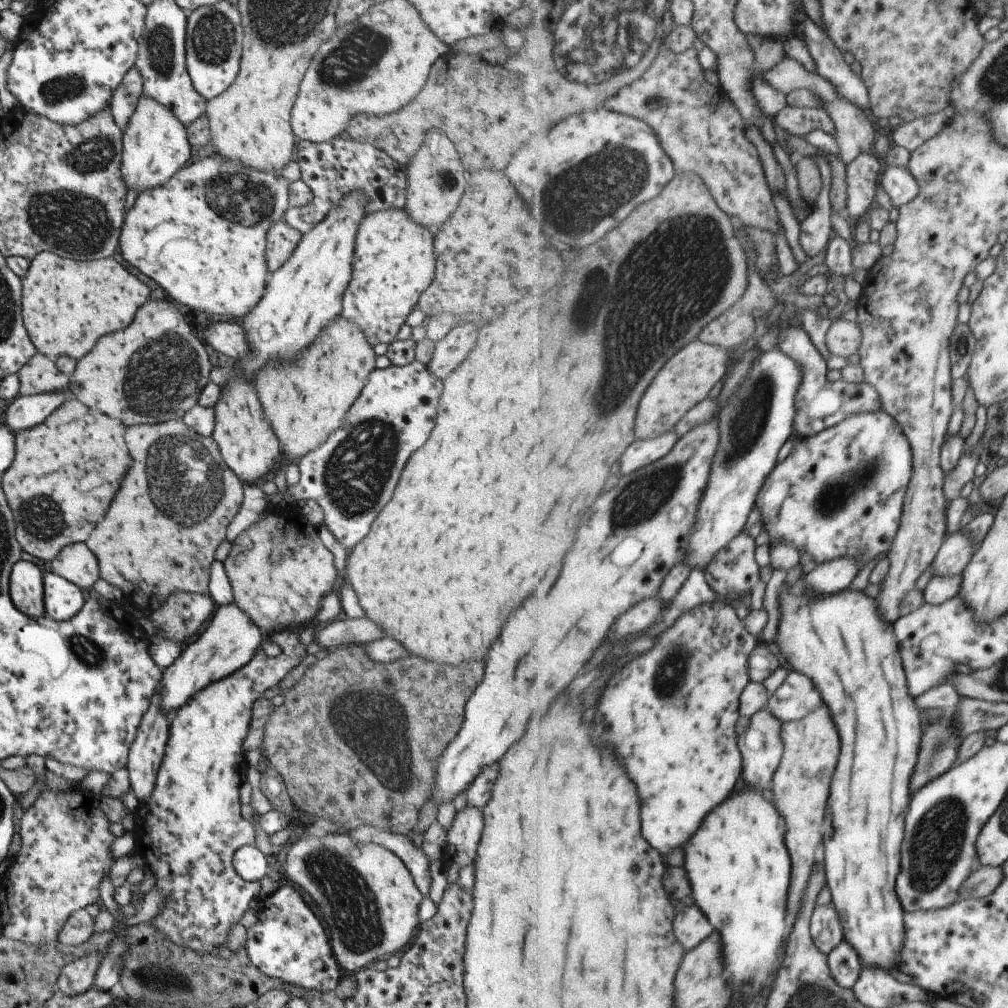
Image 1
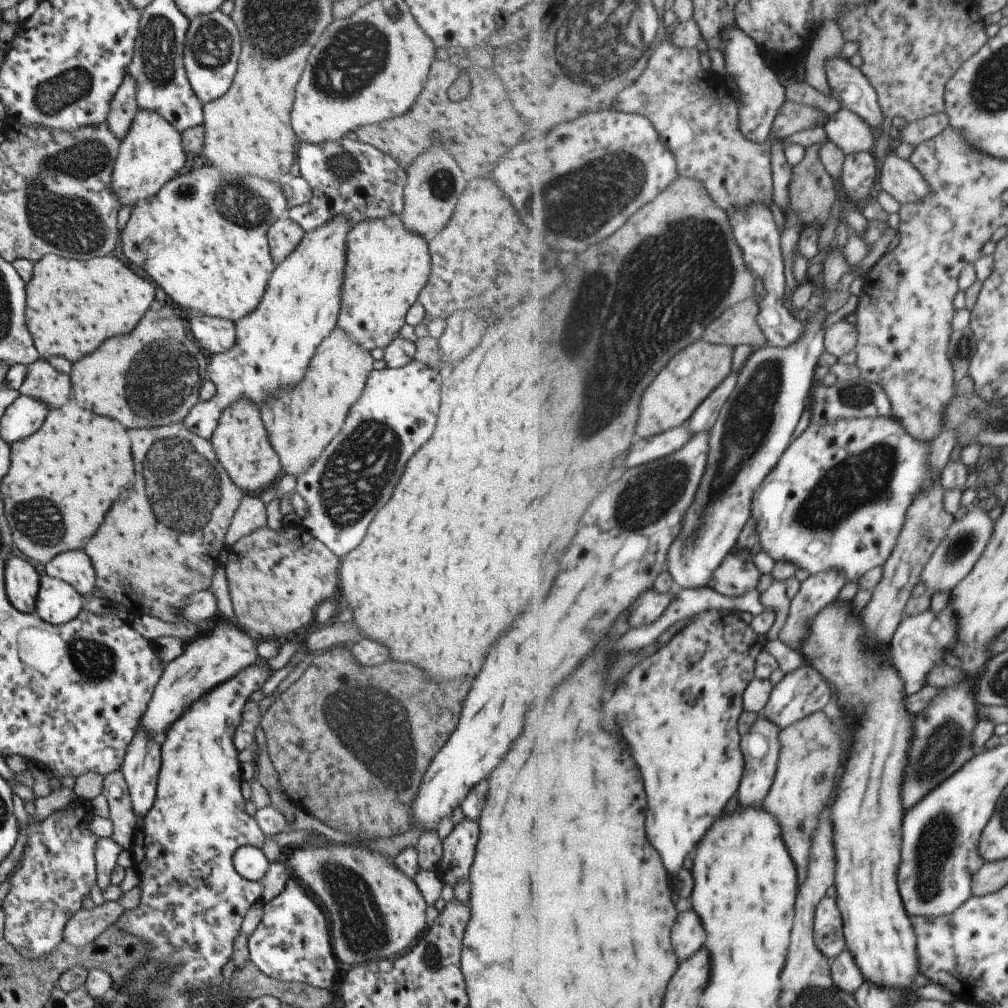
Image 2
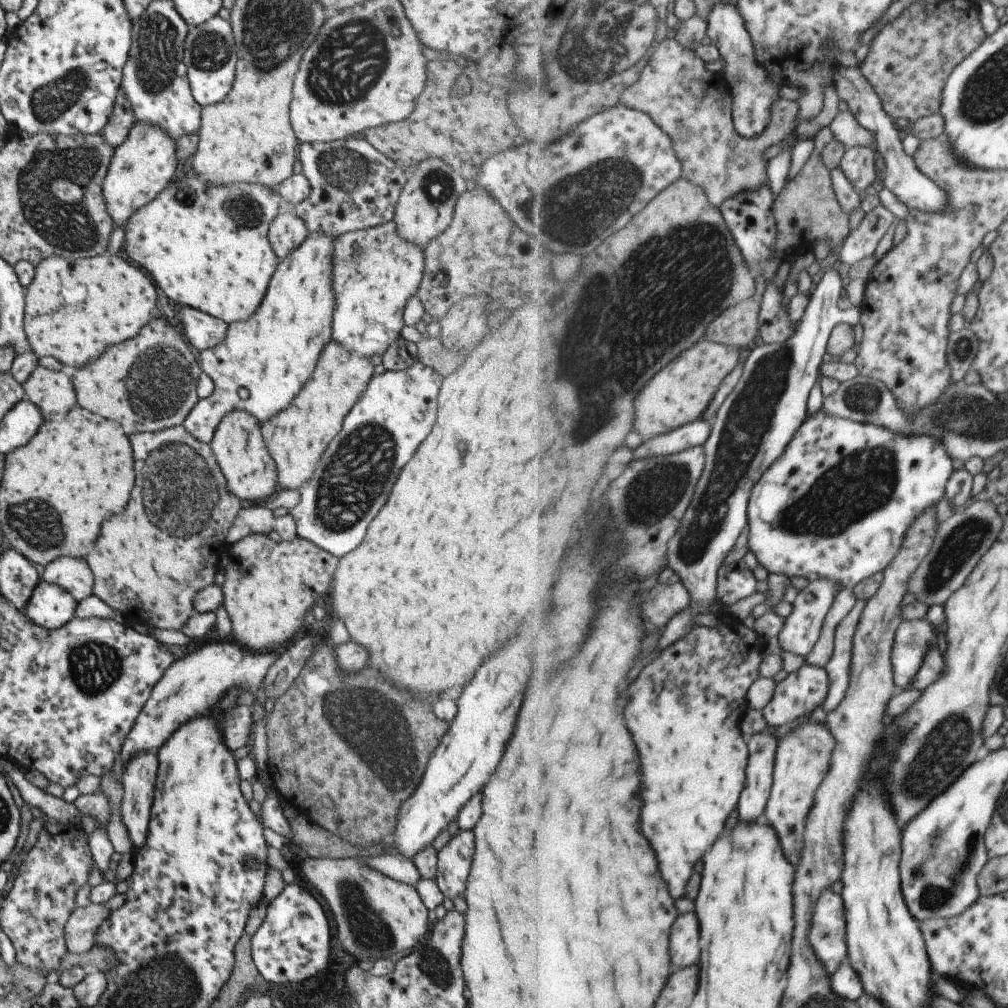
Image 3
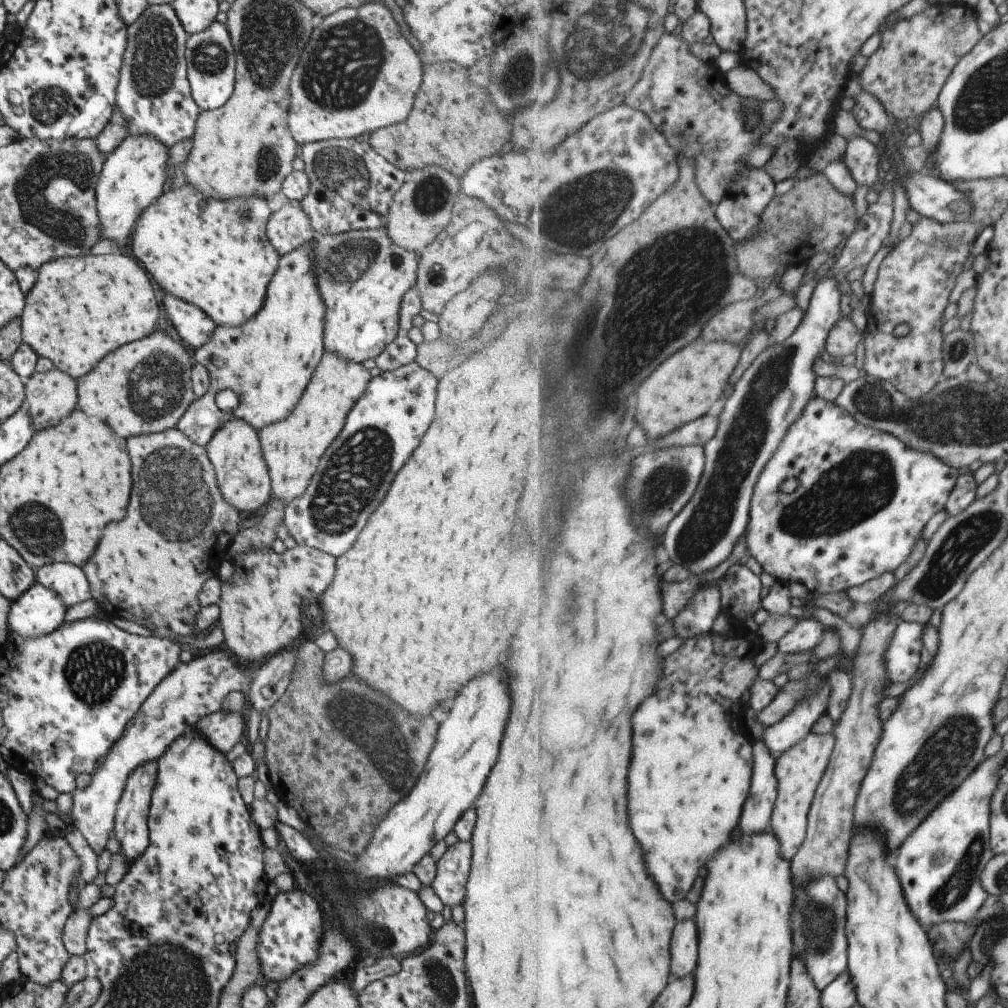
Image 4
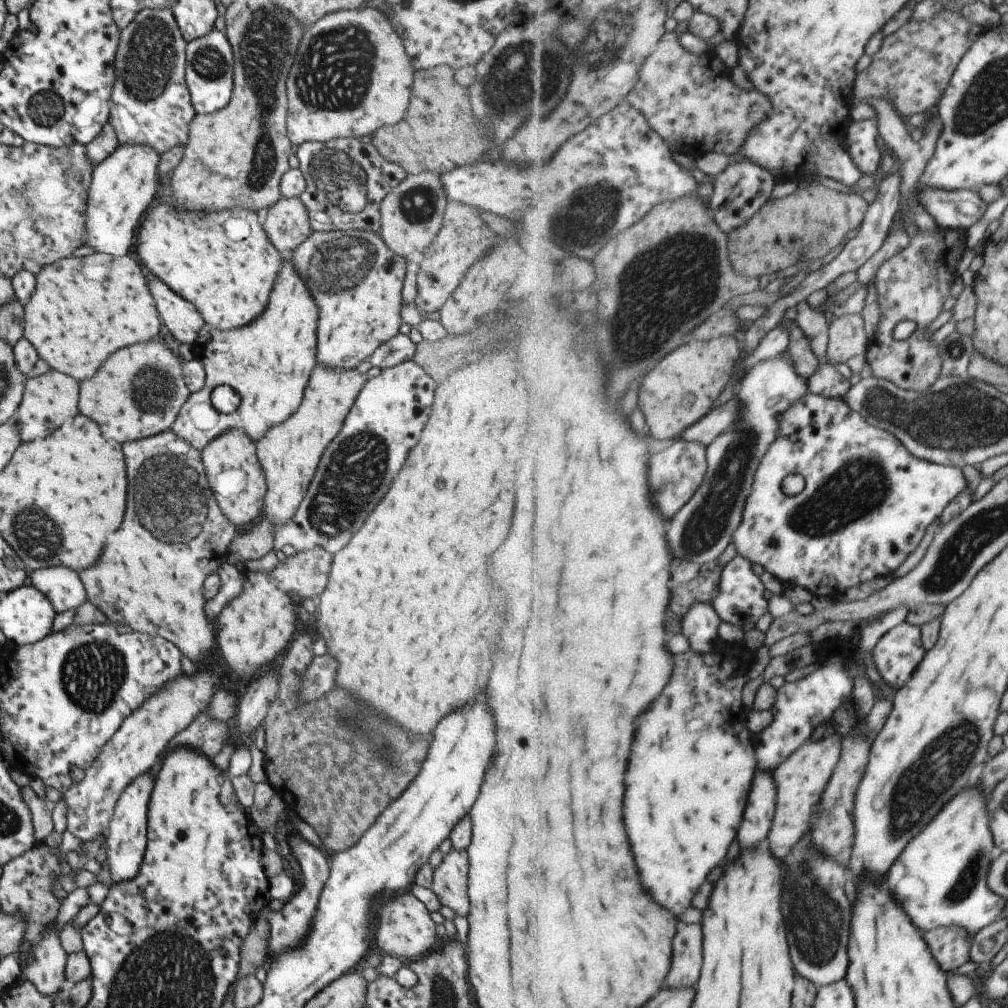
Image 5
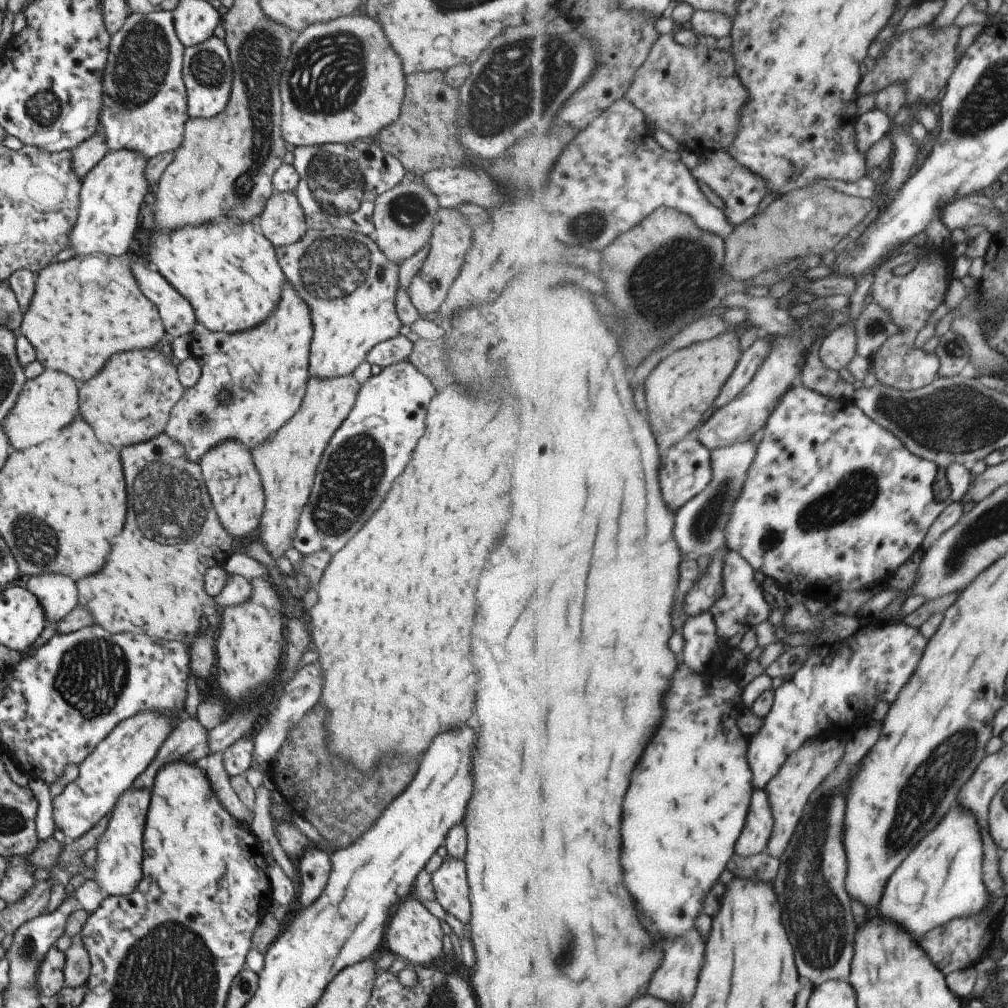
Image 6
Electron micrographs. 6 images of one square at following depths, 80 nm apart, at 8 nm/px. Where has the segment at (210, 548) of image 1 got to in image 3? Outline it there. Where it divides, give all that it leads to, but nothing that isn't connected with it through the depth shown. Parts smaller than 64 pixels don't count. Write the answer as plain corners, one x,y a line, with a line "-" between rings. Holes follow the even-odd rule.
183,425
131,434
129,444
133,450
135,470
131,498
123,512
105,518
95,546
85,556
93,575
92,594
120,610
130,622
147,622
161,630
180,630
180,626
193,615
194,594
214,582
215,573
220,569
227,550
225,535
244,504
228,491
208,443
193,438

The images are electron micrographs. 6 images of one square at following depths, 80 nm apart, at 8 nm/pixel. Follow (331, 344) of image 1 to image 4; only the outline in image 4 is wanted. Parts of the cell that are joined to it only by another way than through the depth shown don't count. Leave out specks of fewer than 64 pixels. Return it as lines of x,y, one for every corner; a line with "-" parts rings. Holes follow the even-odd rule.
323,354
321,362
317,364
309,384
305,386
301,398
297,400
295,408
289,412
287,418
273,422
269,426
265,426
263,430
259,430
259,442
261,454
265,458
265,464
270,478
270,500
280,498
285,500
287,504
299,497
300,494
307,488
307,482
311,478
311,474
315,472
317,460
323,454
323,450
329,446
329,442
333,440
333,436
337,436
341,432
343,426
343,418
349,412
349,409
355,404
355,401
363,394
366,386
371,378
369,369
365,369
361,363
346,359
335,354

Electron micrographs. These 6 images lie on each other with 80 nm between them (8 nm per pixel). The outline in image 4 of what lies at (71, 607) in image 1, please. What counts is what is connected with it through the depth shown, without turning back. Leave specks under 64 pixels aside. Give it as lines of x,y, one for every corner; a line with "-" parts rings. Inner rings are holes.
35,583
10,602
7,626
19,636
35,638
61,626
66,608
56,592

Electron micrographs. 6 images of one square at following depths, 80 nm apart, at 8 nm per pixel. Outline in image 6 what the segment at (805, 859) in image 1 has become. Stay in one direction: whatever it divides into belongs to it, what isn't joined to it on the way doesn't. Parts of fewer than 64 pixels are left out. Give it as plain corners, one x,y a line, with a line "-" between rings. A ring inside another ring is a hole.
835,736
818,738
813,742
805,743
799,750
796,750
785,764
780,768
780,772
766,786
768,797
770,798
772,813
775,818
775,825
772,837
770,838
767,851
769,854
780,859
788,850
800,822
803,820
808,802
811,800
815,790
827,780
831,772
837,770
845,756
845,742
835,740

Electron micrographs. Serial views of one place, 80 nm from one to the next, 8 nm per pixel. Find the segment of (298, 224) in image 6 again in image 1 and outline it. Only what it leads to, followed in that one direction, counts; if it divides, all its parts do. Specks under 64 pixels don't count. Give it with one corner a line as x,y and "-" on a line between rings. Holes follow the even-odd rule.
283,220
274,222
266,232
264,252
269,274
274,273
288,258
299,242
301,233

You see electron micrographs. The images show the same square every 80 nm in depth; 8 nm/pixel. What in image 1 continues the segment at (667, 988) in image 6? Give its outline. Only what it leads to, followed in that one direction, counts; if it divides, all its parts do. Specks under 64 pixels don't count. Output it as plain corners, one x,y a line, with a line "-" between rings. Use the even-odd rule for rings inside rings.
691,906
691,908
683,908
683,912
677,914
675,930
679,942
687,950
693,950
713,934
713,924
707,920
707,916
701,912
699,906

